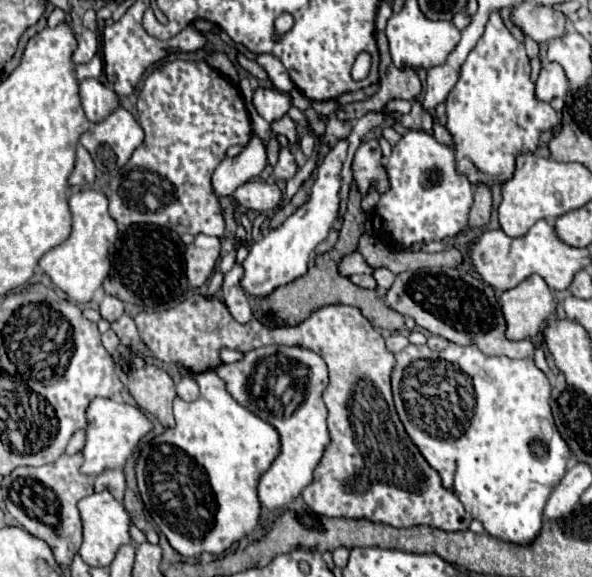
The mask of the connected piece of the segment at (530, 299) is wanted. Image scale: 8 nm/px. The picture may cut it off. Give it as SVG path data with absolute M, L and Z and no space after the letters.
M532 274L530 278L520 282L516 288L502 292L500 304L502 304L502 314L506 318L506 324L508 324L508 330L506 330L508 340L524 340L524 338L536 336L538 332L542 332L546 328L546 322L556 312L554 292L548 288L548 284L538 274Z

